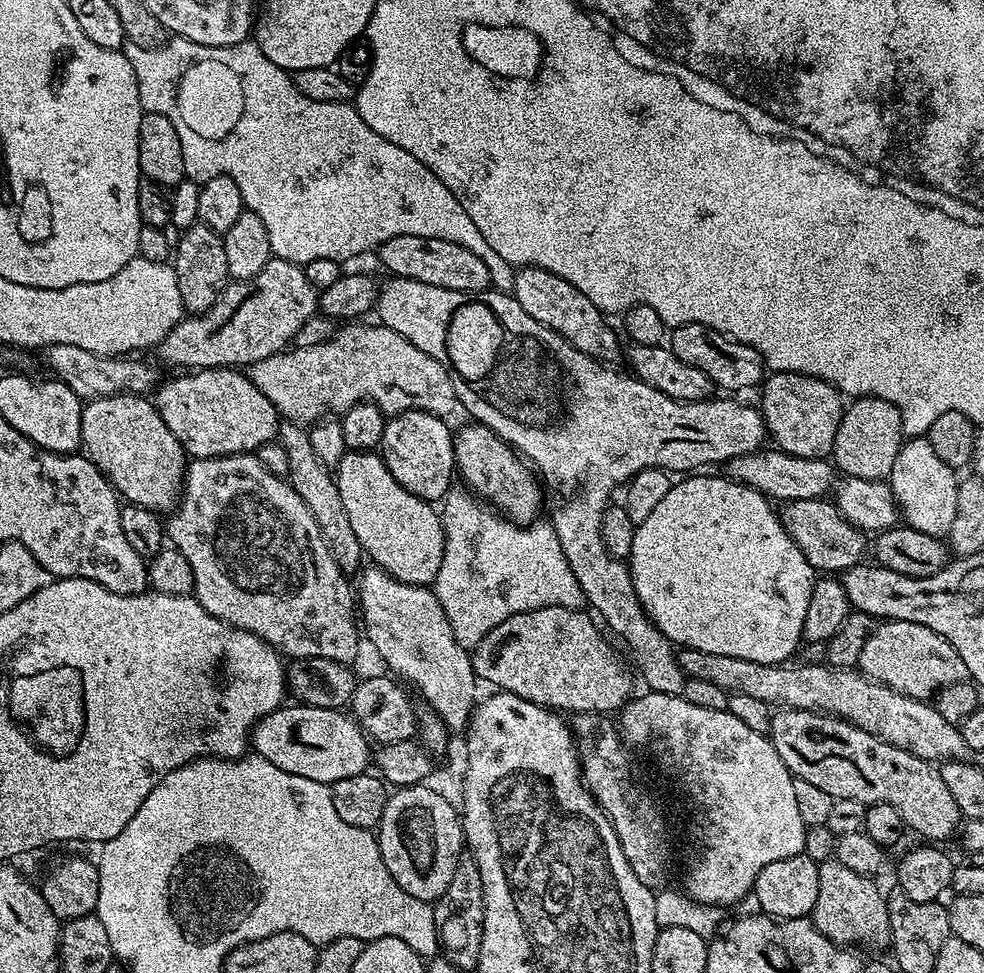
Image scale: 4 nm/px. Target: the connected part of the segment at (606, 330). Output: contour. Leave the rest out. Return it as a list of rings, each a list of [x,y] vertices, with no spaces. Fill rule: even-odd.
[[[524,266],[517,271],[511,295],[515,296],[518,306],[522,306],[522,310],[526,310],[530,318],[534,318],[534,322],[542,322],[542,326],[554,330],[562,338],[566,338],[570,346],[582,350],[582,354],[590,354],[590,358],[611,365],[617,363],[619,356],[621,359],[621,337],[618,332],[616,337],[615,330],[608,325],[609,317],[600,312],[598,306],[594,306],[594,302],[590,302],[590,298],[582,294],[582,290],[574,290],[574,286],[566,282],[566,278],[550,270]]]

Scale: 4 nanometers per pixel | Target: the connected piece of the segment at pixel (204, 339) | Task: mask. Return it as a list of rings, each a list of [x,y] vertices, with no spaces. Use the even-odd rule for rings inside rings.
[[[273,258],[258,270],[258,274],[254,274],[254,278],[228,283],[210,310],[188,314],[179,320],[174,330],[170,330],[158,345],[160,360],[164,364],[177,364],[180,370],[250,366],[262,358],[270,358],[275,352],[285,351],[306,320],[317,312],[318,289],[306,278],[303,267],[289,260]]]

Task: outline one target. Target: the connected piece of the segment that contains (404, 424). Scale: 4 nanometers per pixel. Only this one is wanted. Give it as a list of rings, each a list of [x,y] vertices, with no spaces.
[[[422,410],[400,412],[384,421],[378,452],[386,462],[386,470],[394,474],[398,486],[429,502],[443,501],[453,487],[452,476],[454,480],[457,475],[454,432],[451,427],[448,429],[448,423],[445,417]]]

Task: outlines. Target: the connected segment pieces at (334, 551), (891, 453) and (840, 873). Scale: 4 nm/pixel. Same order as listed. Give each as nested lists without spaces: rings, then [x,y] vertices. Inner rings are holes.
[[[281,423],[278,429],[278,443],[286,450],[286,466],[288,467],[286,479],[292,485],[293,490],[300,495],[302,502],[306,502],[306,507],[310,509],[310,514],[314,514],[314,522],[318,522],[318,530],[322,530],[322,538],[330,550],[334,562],[338,562],[338,566],[346,574],[359,573],[362,568],[360,560],[363,561],[365,559],[364,548],[358,542],[354,529],[350,527],[350,518],[346,514],[346,506],[342,506],[342,494],[338,494],[335,475],[325,467],[324,463],[314,454],[314,448],[310,446],[308,428],[303,424]]]
[[[861,396],[845,407],[842,422],[838,422],[838,434],[834,434],[831,459],[844,476],[887,481],[905,439],[898,406],[877,396]]]
[[[836,859],[827,860],[818,870],[818,902],[814,902],[811,922],[830,942],[841,946],[860,946],[887,949],[890,944],[888,901],[880,893],[877,881],[871,876],[854,874]]]

